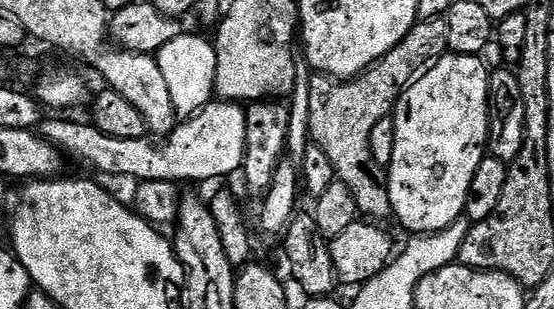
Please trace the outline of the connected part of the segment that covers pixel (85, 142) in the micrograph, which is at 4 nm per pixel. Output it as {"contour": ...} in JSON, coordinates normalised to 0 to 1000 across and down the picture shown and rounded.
{"contour":[[[381,327],[365,350],[356,372],[330,382],[316,411],[312,430],[298,440],[294,476],[283,476],[276,447],[260,450],[218,450],[217,443],[195,443],[181,430],[168,395],[132,398],[126,385],[78,382],[72,401],[72,434],[78,450],[88,456],[106,489],[186,553],[191,566],[222,566],[240,586],[262,586],[280,579],[301,592],[334,595],[334,579],[345,579],[350,592],[365,592],[370,579],[401,579],[406,566],[435,557],[437,524],[444,505],[444,447],[448,443],[448,405],[444,401],[444,346],[421,327]]]}

